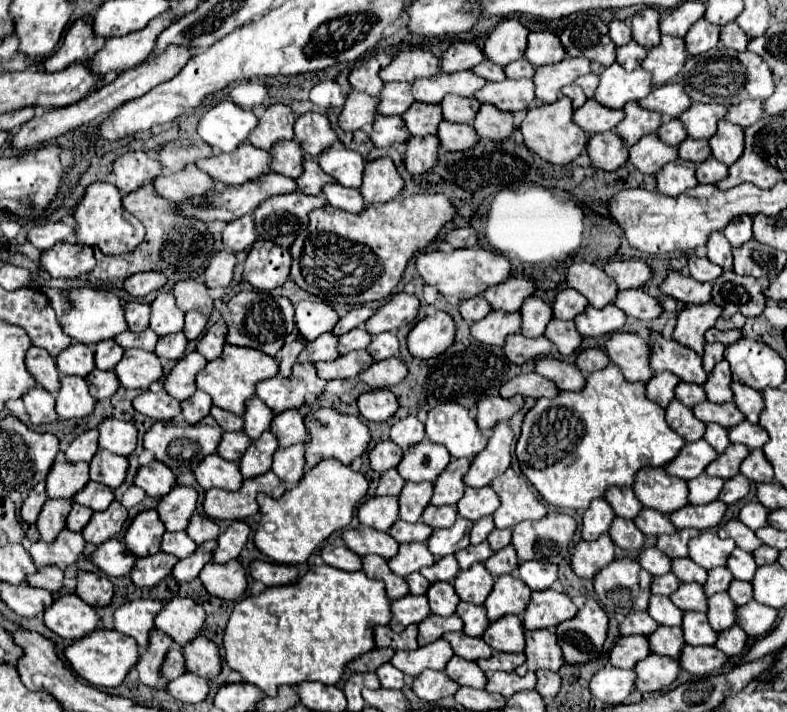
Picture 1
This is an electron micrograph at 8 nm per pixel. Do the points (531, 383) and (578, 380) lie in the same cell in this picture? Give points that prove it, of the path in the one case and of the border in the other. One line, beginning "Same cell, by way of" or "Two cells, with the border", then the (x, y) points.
Two cells, with the border (535, 372), (552, 380), (560, 391)

